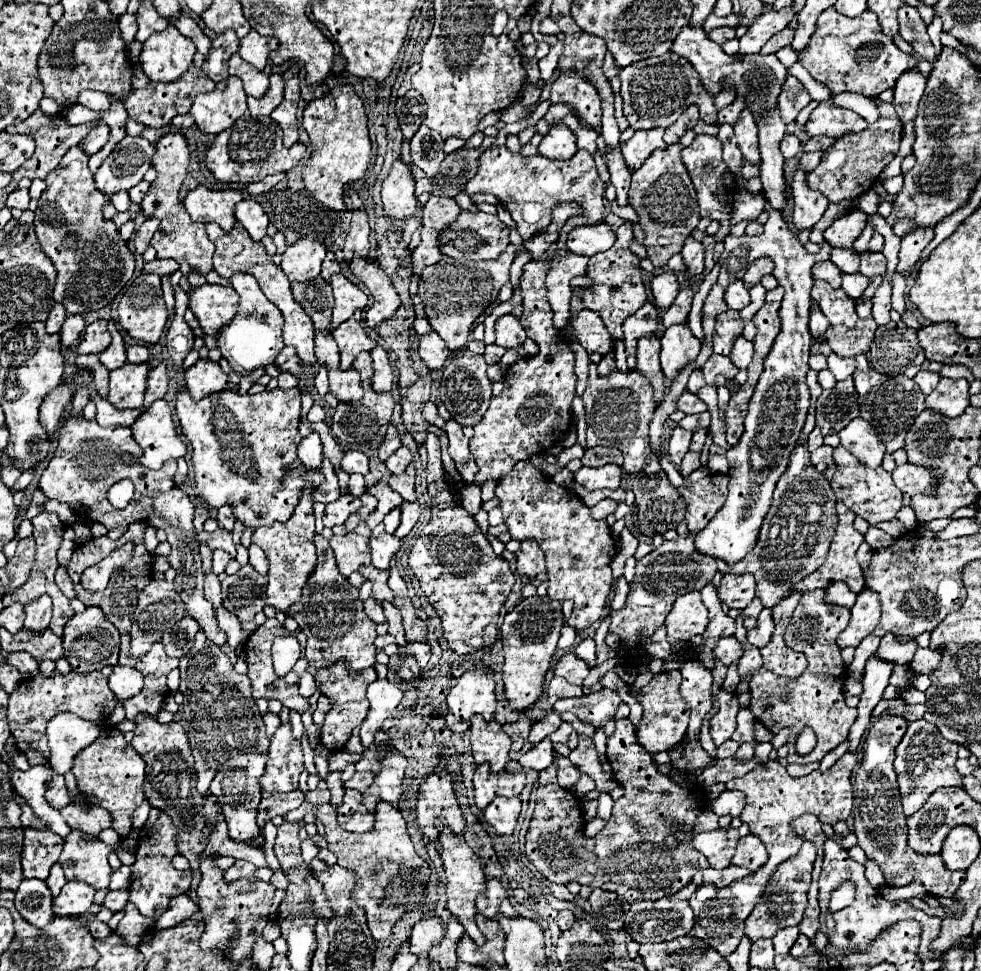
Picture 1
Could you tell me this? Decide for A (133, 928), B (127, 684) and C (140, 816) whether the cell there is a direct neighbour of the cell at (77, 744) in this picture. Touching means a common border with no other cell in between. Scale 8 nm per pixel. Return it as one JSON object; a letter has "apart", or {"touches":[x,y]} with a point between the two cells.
{"A":"apart","B":"apart","C":"apart"}

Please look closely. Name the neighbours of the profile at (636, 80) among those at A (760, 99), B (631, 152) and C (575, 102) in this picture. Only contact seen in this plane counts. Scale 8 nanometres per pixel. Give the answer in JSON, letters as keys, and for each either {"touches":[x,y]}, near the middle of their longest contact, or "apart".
{"A":{"touches":[695,70]},"B":{"touches":[650,129]},"C":"apart"}

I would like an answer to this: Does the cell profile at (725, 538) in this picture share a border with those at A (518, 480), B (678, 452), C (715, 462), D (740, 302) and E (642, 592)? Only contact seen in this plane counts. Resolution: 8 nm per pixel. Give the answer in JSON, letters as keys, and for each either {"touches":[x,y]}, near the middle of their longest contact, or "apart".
{"A":"apart","B":"apart","C":{"touches":[728,464]},"D":{"touches":[732,281]},"E":{"touches":[700,551]}}

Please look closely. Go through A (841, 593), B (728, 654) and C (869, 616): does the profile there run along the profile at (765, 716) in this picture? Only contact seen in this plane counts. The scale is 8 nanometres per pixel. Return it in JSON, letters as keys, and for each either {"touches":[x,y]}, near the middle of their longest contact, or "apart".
{"A":{"touches":[833,603]},"B":"apart","C":{"touches":[842,630]}}

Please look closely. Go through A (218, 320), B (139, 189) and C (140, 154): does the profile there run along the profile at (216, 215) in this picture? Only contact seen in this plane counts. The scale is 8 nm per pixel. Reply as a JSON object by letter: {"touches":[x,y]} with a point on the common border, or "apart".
{"A":"apart","B":"apart","C":"apart"}

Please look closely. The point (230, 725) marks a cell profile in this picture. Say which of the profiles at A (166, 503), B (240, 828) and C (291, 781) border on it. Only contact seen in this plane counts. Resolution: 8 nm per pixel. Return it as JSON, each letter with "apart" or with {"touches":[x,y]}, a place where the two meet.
{"A":{"touches":[209,639]},"B":{"touches":[230,758]},"C":{"touches":[269,745]}}

